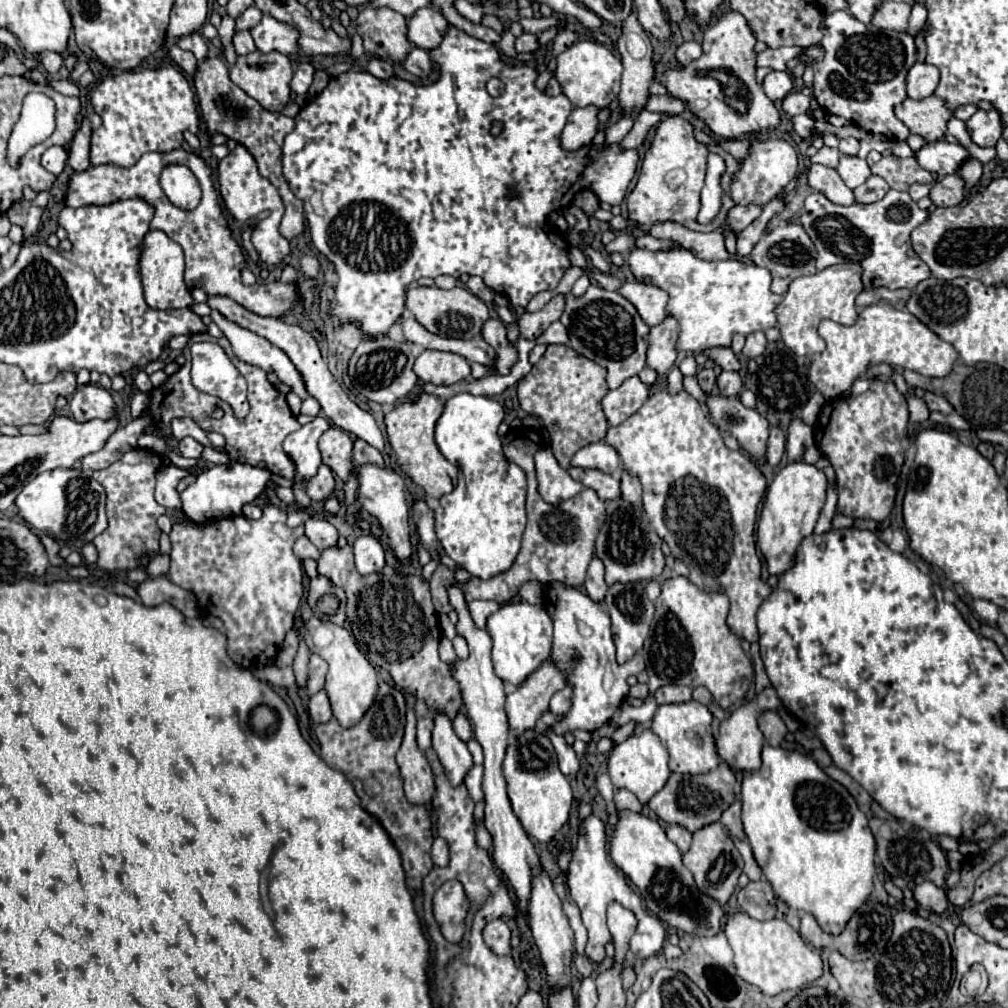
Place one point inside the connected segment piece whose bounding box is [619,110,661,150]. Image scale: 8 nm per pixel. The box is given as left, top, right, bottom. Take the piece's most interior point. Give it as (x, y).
(634, 139)

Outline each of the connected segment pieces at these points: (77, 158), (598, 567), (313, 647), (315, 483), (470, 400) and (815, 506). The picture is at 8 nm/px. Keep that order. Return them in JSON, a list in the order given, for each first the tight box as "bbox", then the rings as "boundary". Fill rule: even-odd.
[{"bbox":[69,120,91,172],"boundary":[[[83,120],[81,128],[75,132],[75,138],[69,146],[69,164],[73,170],[83,172],[83,170],[91,168],[89,146],[91,146],[91,124],[87,120]]]},{"bbox":[585,558,607,602],"boundary":[[[593,558],[587,570],[587,580],[585,580],[585,588],[587,594],[593,602],[603,602],[605,594],[607,594],[607,584],[605,584],[605,572],[603,572],[603,562],[599,558]]]},{"bbox":[305,616,377,728],"boundary":[[[311,616],[307,620],[305,628],[307,628],[305,642],[307,642],[309,650],[323,656],[329,664],[325,690],[327,690],[327,696],[331,700],[333,716],[339,720],[339,724],[343,728],[351,728],[365,716],[365,712],[371,708],[371,704],[375,700],[377,672],[369,664],[369,660],[359,652],[355,638],[343,626],[335,626],[333,622],[321,622],[319,618]]]},{"bbox":[307,464,335,502],"boundary":[[[325,464],[319,466],[319,472],[307,482],[307,494],[313,502],[325,502],[335,490],[335,478],[331,468],[327,468]]]},{"bbox":[435,392,527,578],"boundary":[[[463,392],[445,400],[435,424],[435,444],[439,452],[459,466],[465,480],[463,488],[457,486],[439,500],[435,510],[437,538],[445,554],[477,578],[491,578],[513,564],[527,522],[525,472],[503,456],[497,436],[503,416],[505,408],[499,402]]]},{"bbox":[756,462,827,576],"boundary":[[[795,462],[779,470],[779,474],[775,476],[767,490],[756,532],[757,548],[765,556],[769,574],[781,576],[793,566],[795,552],[801,540],[813,534],[813,528],[819,520],[819,512],[825,504],[825,490],[827,490],[825,474],[811,464]]]}]

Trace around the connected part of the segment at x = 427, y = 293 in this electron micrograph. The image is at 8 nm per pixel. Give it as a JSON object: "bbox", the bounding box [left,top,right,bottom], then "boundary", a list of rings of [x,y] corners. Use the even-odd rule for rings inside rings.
{"bbox":[407,286,489,340],"boundary":[[[437,286],[409,288],[407,290],[407,308],[415,314],[417,322],[423,324],[429,332],[445,336],[445,338],[463,338],[463,340],[477,338],[477,336],[481,336],[481,328],[489,318],[487,304],[461,286],[455,286],[453,290],[441,290]]]}

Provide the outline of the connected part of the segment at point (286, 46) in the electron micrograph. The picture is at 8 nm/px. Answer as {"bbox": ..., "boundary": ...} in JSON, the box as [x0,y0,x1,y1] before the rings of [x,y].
{"bbox":[249,16,299,54],"boundary":[[[263,16],[263,20],[249,30],[257,48],[261,52],[281,52],[281,54],[297,54],[299,52],[299,32],[289,24],[279,24],[273,16]]]}

